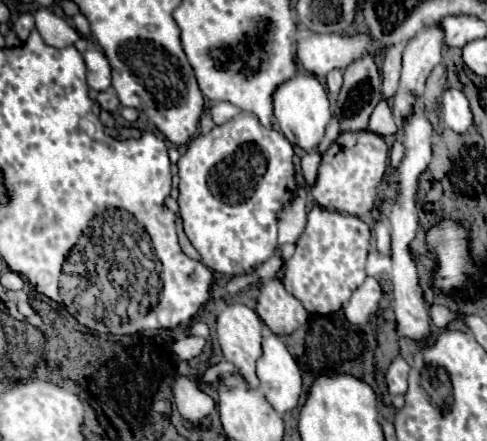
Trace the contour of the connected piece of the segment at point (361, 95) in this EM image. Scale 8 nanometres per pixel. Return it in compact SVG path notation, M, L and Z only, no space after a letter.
M360 58L344 70L344 84L332 108L340 122L340 132L358 132L368 126L368 118L380 100L380 72L372 58Z

